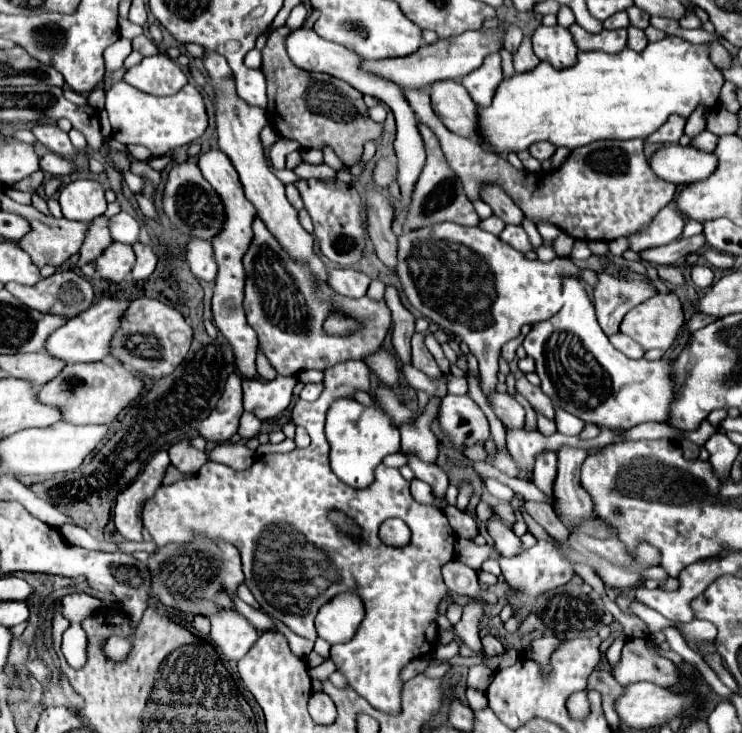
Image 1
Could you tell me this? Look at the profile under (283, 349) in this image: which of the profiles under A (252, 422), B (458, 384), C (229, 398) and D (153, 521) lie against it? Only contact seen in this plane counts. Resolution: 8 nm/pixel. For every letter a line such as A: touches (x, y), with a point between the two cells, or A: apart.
A: apart
B: apart
C: apart
D: touches (341, 362)

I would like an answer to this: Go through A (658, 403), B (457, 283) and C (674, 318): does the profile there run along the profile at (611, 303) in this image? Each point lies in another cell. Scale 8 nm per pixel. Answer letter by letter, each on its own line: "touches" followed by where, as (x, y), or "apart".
A: touches (596, 317)
B: touches (597, 281)
C: touches (633, 308)

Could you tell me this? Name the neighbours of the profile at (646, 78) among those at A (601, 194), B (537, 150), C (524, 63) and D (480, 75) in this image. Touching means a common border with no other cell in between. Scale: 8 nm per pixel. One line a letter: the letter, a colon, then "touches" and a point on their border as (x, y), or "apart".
A: touches (607, 139)
B: touches (543, 141)
C: touches (528, 70)
D: touches (492, 97)

